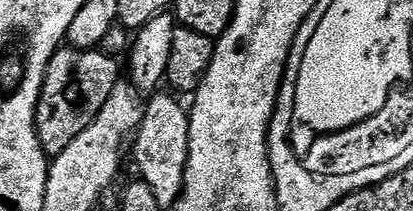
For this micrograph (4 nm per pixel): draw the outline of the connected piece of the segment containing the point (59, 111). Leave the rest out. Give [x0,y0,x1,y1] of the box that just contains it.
[38,46,120,157]

